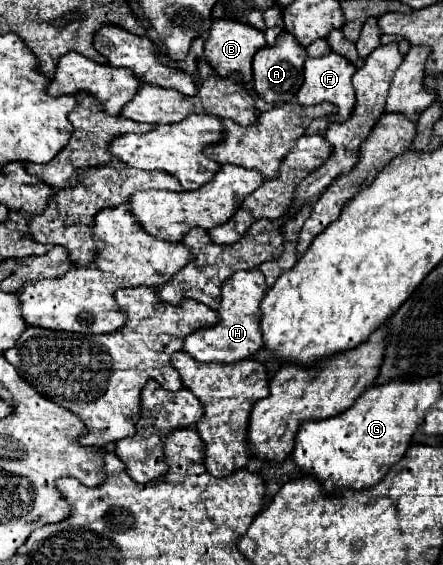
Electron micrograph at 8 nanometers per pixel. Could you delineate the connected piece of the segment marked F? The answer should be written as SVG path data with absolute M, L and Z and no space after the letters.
M331 52L323 58L309 58L305 62L305 82L297 94L297 100L299 102L325 102L329 100L331 104L335 104L339 108L339 112L335 116L327 116L327 118L319 118L315 120L311 126L309 126L309 134L323 134L327 124L331 124L333 120L339 120L339 122L345 122L351 112L353 112L353 106L355 106L355 90L353 90L353 84L351 84L351 76L355 74L355 66L345 60L343 56Z

